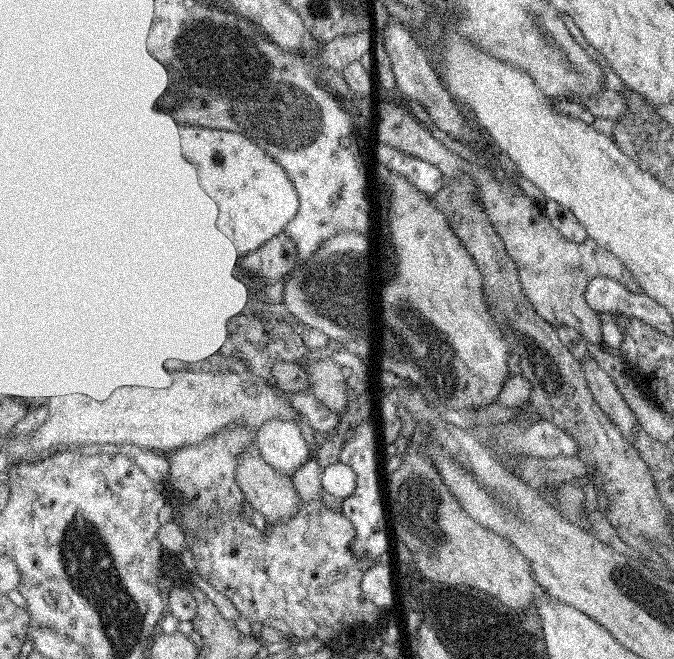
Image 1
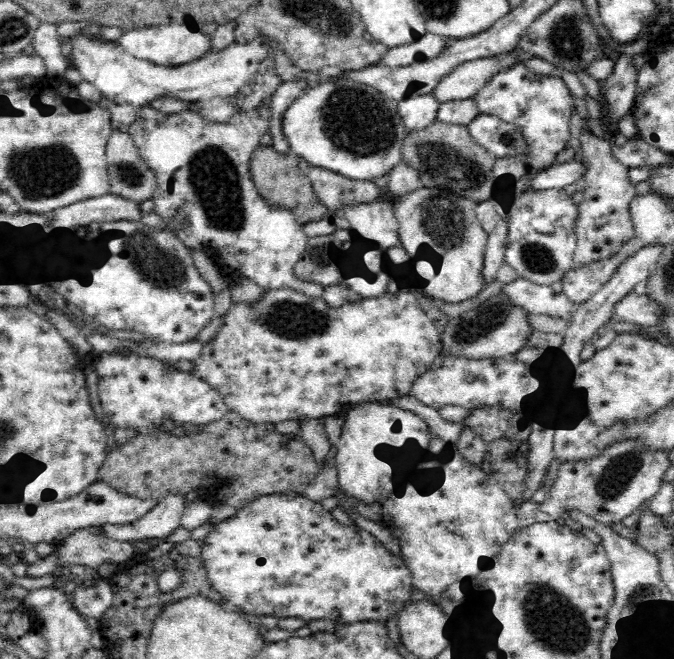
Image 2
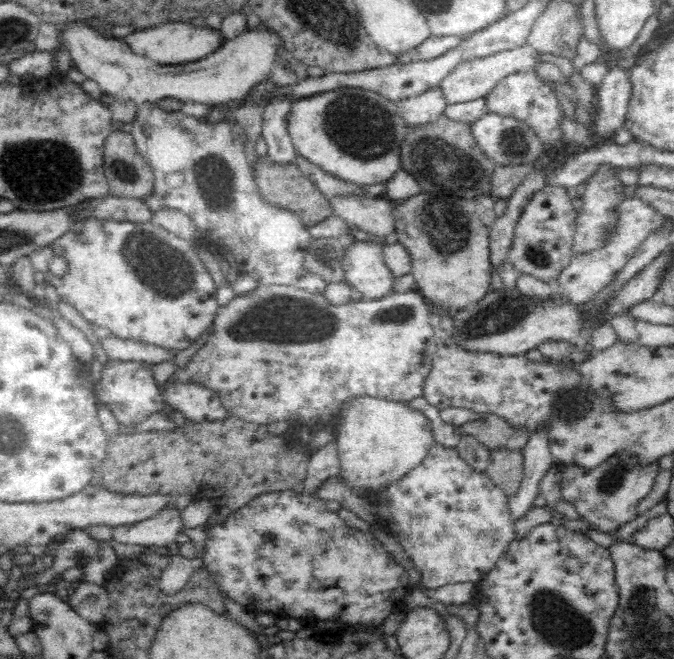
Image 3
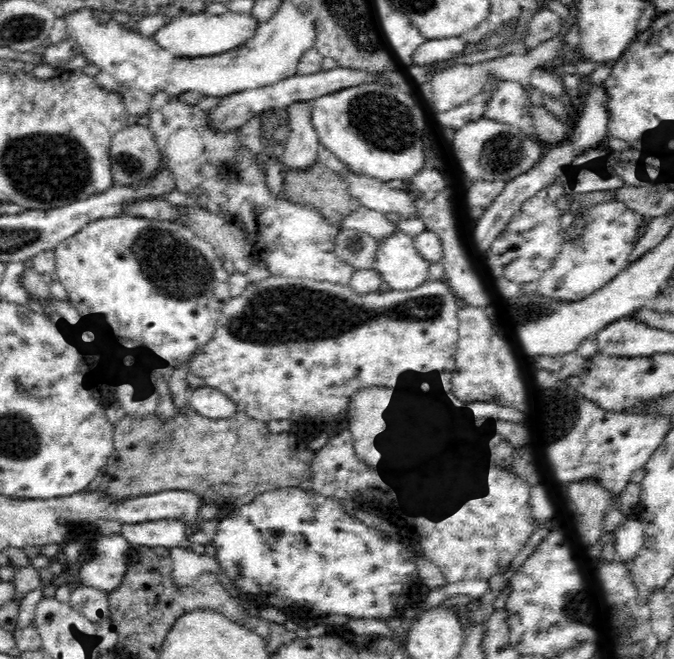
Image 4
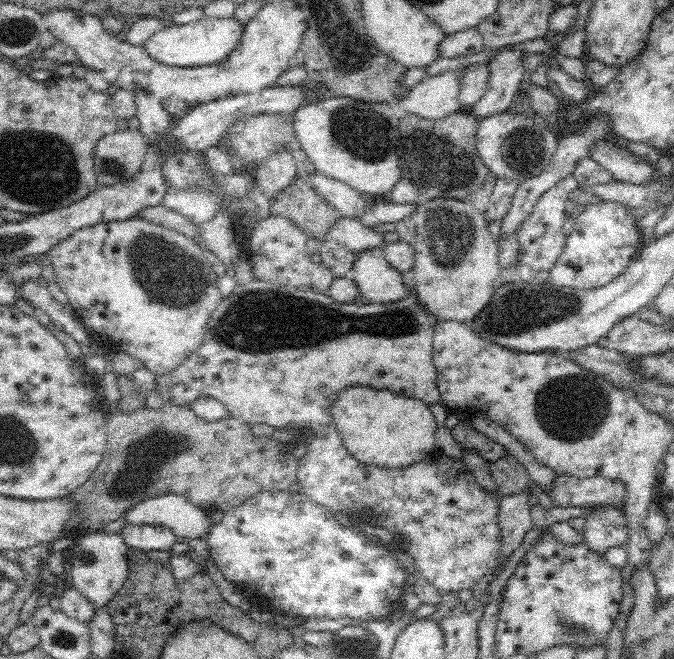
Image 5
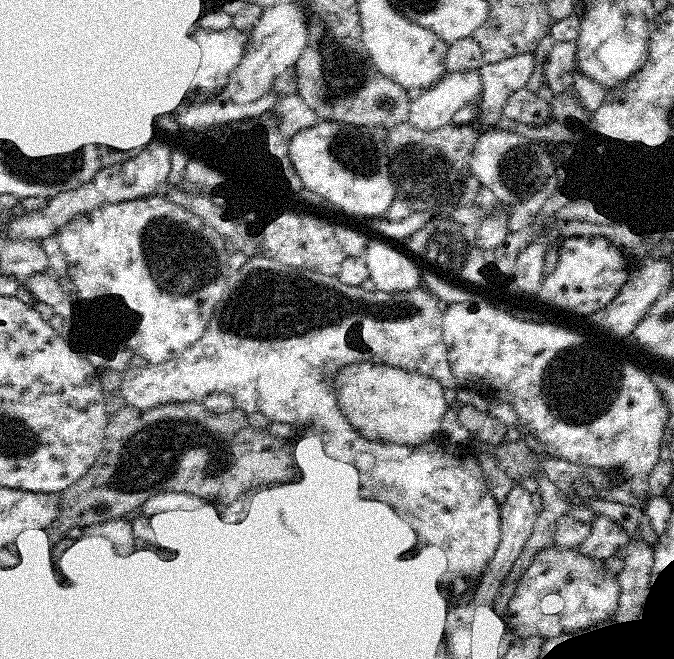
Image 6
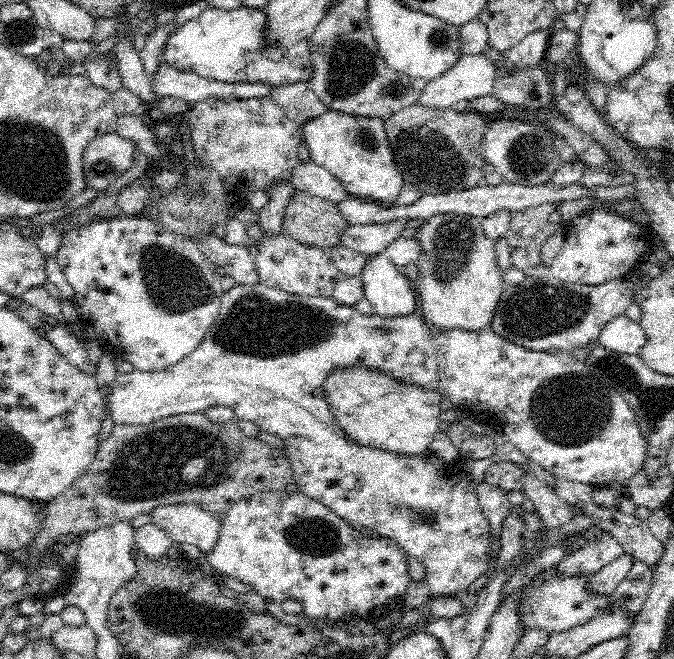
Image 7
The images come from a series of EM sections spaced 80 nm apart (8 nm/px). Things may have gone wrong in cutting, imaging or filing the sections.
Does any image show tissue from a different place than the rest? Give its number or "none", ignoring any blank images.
1

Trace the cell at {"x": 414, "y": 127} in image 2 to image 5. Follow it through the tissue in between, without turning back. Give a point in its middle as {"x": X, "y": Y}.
{"x": 435, "y": 98}

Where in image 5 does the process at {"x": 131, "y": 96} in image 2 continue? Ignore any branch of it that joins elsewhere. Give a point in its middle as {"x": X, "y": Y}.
{"x": 269, "y": 42}

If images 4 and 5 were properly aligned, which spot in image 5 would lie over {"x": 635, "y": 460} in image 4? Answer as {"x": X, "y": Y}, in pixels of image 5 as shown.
{"x": 659, "y": 451}

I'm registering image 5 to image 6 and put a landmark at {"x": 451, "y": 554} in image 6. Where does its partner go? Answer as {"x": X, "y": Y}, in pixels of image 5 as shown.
{"x": 448, "y": 562}

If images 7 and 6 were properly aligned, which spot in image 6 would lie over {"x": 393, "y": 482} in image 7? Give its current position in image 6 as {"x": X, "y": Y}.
{"x": 399, "y": 468}

